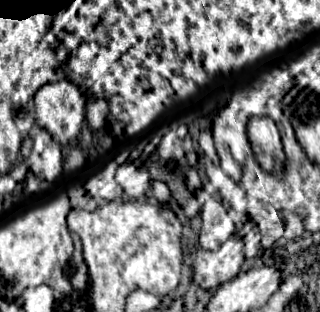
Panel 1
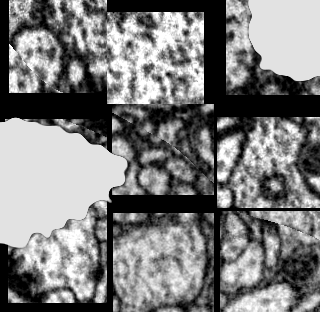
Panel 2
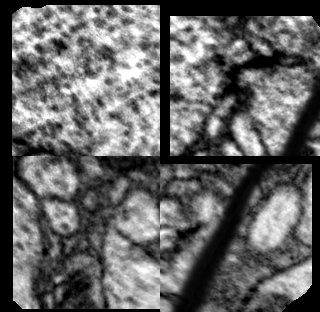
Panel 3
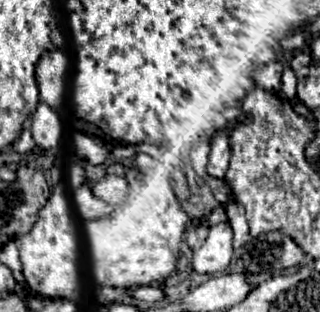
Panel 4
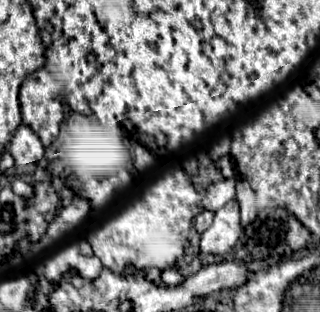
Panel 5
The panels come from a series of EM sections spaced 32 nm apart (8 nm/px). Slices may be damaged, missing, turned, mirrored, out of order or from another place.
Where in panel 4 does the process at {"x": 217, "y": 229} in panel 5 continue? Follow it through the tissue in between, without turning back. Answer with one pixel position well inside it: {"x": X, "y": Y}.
{"x": 214, "y": 257}

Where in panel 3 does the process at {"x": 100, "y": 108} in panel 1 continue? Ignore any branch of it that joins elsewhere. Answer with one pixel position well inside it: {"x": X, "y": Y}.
{"x": 90, "y": 163}

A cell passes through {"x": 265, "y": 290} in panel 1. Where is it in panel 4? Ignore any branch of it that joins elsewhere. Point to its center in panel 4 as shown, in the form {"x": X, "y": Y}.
{"x": 220, "y": 292}

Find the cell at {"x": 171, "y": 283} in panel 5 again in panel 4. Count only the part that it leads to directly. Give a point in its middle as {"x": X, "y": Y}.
{"x": 145, "y": 294}

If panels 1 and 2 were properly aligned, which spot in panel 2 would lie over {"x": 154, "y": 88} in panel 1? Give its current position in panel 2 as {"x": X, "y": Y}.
{"x": 114, "y": 54}

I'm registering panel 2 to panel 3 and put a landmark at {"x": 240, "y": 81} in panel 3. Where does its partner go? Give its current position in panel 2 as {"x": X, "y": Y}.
{"x": 261, "y": 88}

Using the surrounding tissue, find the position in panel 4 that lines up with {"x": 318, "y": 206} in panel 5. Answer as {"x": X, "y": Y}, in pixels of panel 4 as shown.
{"x": 316, "y": 229}

